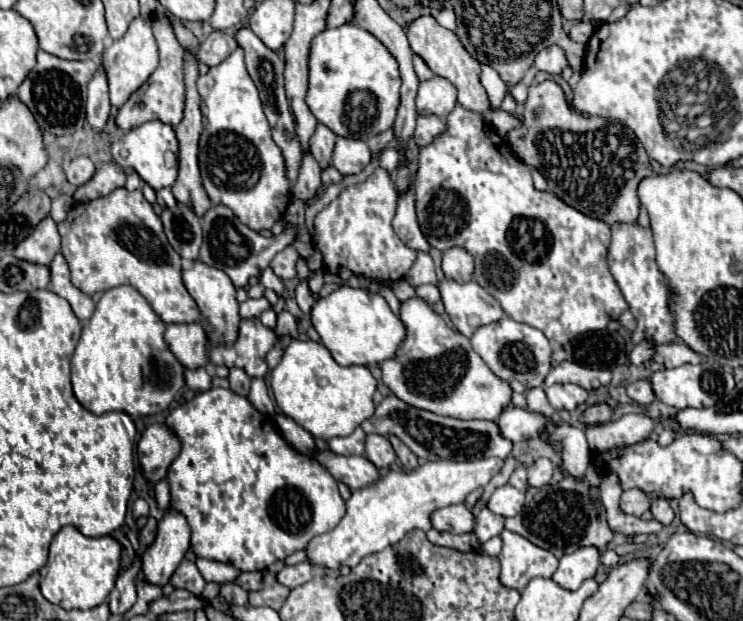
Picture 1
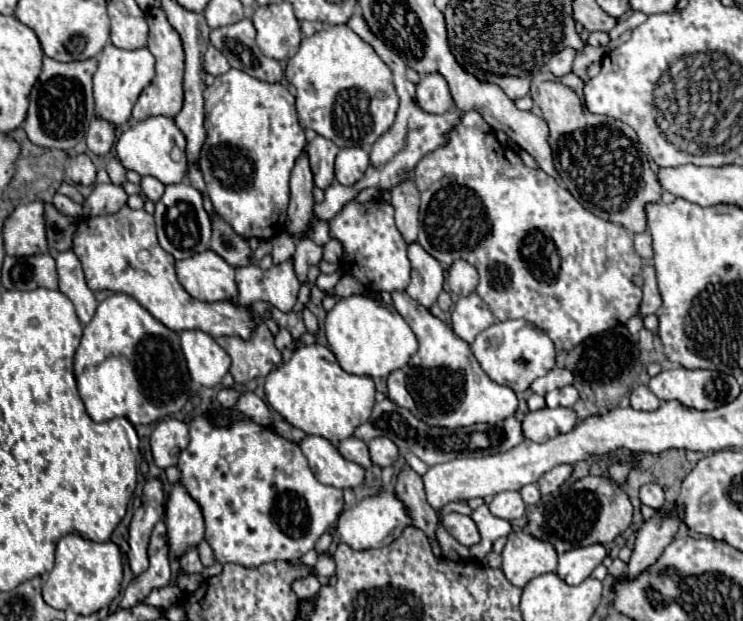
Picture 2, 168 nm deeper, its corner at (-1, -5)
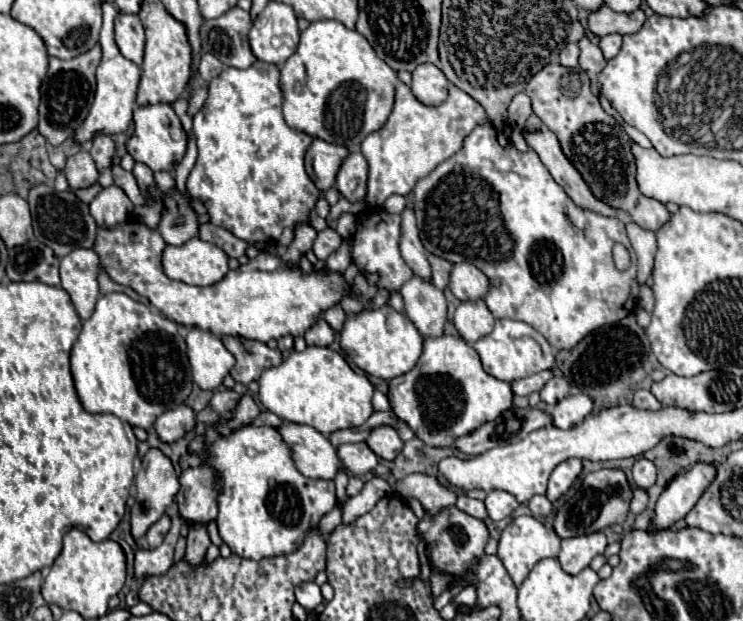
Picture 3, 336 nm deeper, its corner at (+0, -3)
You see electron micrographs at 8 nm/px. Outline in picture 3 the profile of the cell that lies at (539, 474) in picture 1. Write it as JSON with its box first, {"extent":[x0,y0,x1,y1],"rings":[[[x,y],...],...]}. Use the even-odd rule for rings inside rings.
{"extent":[546,458,582,502],"rings":[[[570,458],[570,460],[564,460],[562,464],[558,464],[548,480],[548,490],[546,490],[548,500],[550,502],[558,500],[570,488],[570,484],[576,480],[580,470],[582,470],[582,462],[578,458]]]}

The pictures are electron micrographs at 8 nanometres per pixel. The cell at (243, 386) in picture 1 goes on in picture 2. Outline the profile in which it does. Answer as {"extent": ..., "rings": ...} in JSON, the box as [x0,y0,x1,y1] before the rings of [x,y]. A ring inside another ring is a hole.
{"extent":[217,388,239,408],"rings":[[[223,388],[223,390],[219,390],[219,394],[217,394],[217,402],[219,402],[221,406],[225,406],[225,408],[233,406],[233,404],[237,402],[237,398],[239,398],[239,392],[237,392],[235,388]]]}

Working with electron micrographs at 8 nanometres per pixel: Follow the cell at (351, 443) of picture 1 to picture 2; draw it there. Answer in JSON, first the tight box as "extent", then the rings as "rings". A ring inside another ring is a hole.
{"extent":[339,438,373,468],"rings":[[[347,438],[339,444],[339,452],[343,458],[363,466],[363,468],[369,468],[373,462],[369,458],[369,450],[367,450],[367,444],[363,440],[357,440],[357,438]]]}

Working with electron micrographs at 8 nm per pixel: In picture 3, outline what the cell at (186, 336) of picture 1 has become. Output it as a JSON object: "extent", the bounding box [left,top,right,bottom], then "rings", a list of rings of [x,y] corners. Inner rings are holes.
{"extent":[186,328,234,390],"rings":[[[192,328],[186,336],[192,378],[202,390],[216,390],[234,366],[234,356],[212,332]]]}

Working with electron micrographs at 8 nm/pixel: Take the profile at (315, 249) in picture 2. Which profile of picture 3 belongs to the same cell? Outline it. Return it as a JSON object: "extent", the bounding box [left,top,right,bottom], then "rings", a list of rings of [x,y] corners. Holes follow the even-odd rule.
{"extent":[312,228,342,260],"rings":[[[326,228],[326,230],[318,232],[318,236],[316,236],[316,242],[314,242],[312,250],[314,250],[316,258],[326,260],[334,250],[338,250],[338,246],[340,246],[340,244],[342,244],[342,238],[336,234],[336,230]]]}

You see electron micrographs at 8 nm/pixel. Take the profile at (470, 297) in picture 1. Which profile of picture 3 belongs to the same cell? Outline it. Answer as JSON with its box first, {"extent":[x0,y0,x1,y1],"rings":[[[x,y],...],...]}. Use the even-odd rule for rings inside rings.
{"extent":[454,300,494,344],"rings":[[[466,300],[456,308],[454,326],[468,344],[474,344],[492,332],[494,316],[486,308],[484,300]]]}

